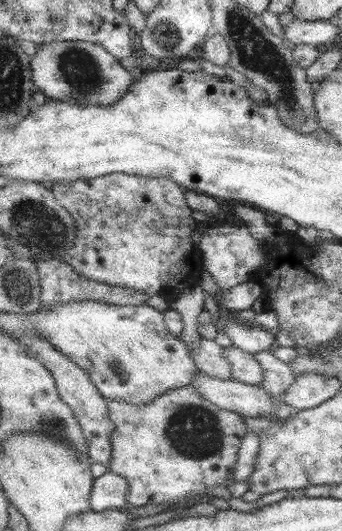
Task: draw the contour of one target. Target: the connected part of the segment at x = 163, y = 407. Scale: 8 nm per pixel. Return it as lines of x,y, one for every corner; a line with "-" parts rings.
191,384
181,389
163,392
158,398
137,405
124,399
106,399
108,417
114,423
110,435
112,443
110,470
123,476
129,484
128,507
138,511
152,511
176,507
174,500
193,494
202,494
208,488
226,485
232,481
232,471
238,462
238,448
248,434
247,418
223,410
206,400

